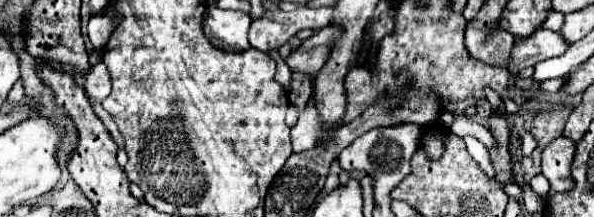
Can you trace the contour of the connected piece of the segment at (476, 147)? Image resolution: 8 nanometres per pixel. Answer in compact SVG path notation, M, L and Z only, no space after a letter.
M466 136L464 142L466 142L466 146L468 146L468 152L472 154L472 158L476 158L476 162L478 162L478 164L482 166L482 170L488 174L488 178L492 178L492 182L498 182L498 180L494 178L494 168L492 168L492 162L490 162L488 148L486 148L482 142L478 142L476 138L470 138L470 136Z

